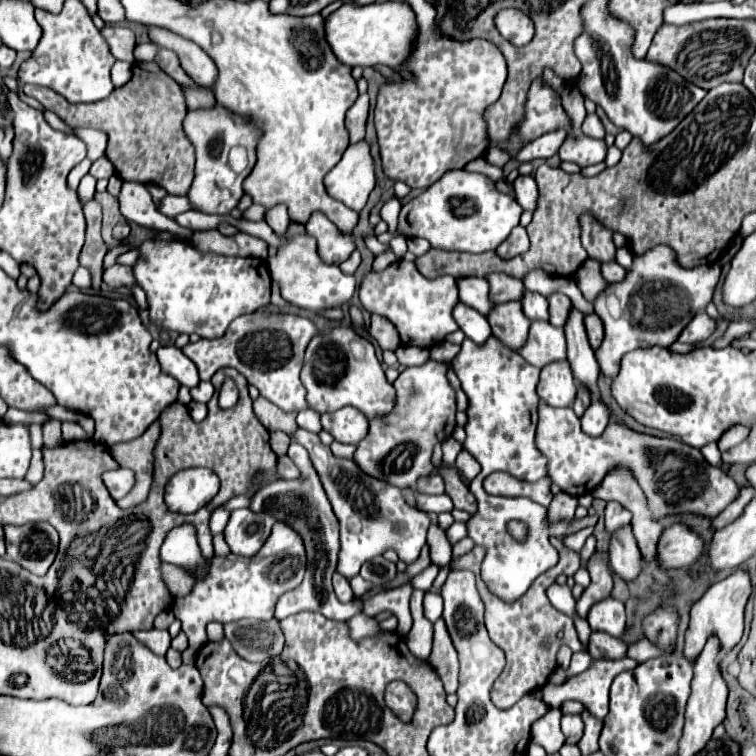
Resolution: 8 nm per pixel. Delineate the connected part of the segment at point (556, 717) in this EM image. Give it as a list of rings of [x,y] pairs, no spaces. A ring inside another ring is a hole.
[[[550,709],[538,723],[536,723],[536,729],[532,729],[532,741],[542,745],[546,749],[546,753],[556,753],[566,737],[560,729],[560,709]]]

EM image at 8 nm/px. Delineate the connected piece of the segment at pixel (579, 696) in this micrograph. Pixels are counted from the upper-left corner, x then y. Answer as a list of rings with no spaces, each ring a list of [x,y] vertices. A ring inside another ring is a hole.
[[[630,657],[620,659],[620,661],[592,661],[592,667],[580,675],[570,677],[562,685],[552,685],[546,683],[542,687],[544,693],[544,703],[548,707],[560,707],[564,701],[576,699],[584,703],[584,707],[596,717],[604,719],[608,715],[608,691],[614,681],[614,677],[622,671],[634,669],[638,663]]]

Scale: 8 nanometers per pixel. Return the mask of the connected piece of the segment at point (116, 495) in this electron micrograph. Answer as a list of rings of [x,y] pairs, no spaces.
[[[126,469],[106,471],[102,475],[102,479],[104,479],[104,483],[106,483],[106,487],[108,487],[108,491],[110,491],[110,495],[112,495],[114,501],[118,501],[124,495],[128,495],[132,491],[134,483],[136,483],[134,481],[134,473],[132,471],[126,471]]]

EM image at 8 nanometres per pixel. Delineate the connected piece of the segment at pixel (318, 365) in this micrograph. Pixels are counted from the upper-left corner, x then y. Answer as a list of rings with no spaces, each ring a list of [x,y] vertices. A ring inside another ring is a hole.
[[[336,327],[330,333],[316,335],[310,341],[300,377],[308,391],[308,395],[306,395],[308,405],[318,413],[338,411],[346,405],[352,405],[352,407],[360,409],[368,419],[372,419],[376,415],[384,415],[384,413],[392,411],[392,407],[394,407],[396,389],[392,383],[388,383],[384,369],[374,355],[374,345],[370,341],[358,337],[348,327]],[[354,343],[362,343],[364,355],[354,355],[354,351],[352,351]]]

